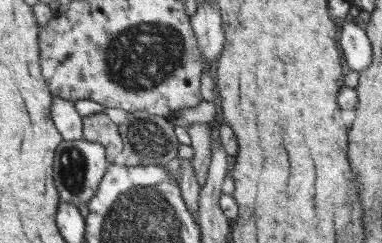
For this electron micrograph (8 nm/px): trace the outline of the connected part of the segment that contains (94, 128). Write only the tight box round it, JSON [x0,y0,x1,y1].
[84,112,125,163]

